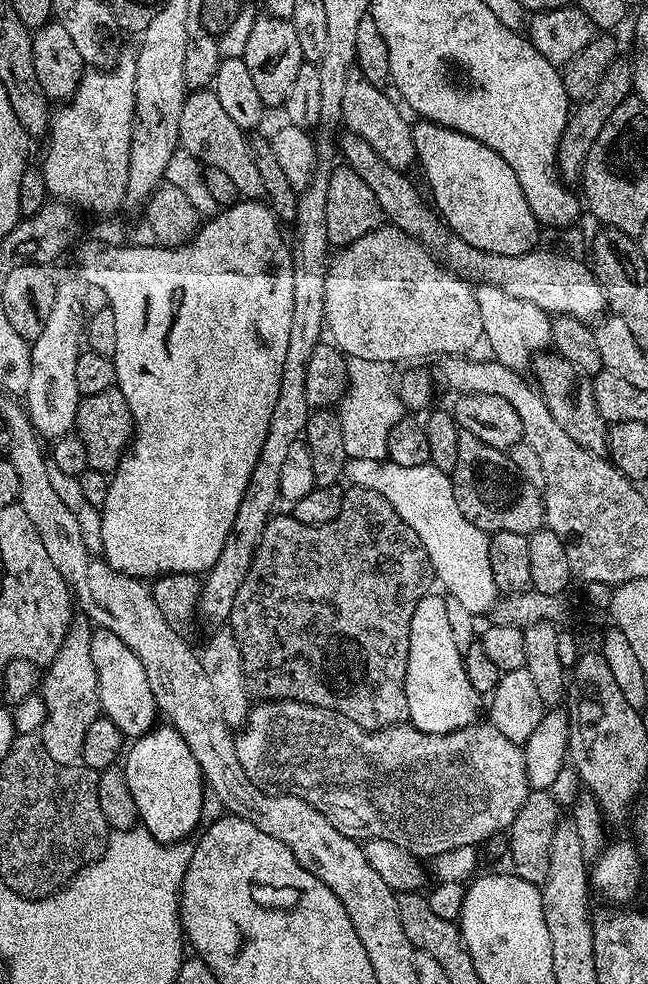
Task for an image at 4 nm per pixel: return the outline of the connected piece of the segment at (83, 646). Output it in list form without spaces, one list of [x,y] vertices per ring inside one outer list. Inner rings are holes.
[[[83,614],[77,615],[72,625],[68,627],[68,633],[58,654],[51,657],[49,664],[52,665],[49,666],[48,672],[46,668],[40,681],[38,695],[45,702],[45,720],[38,735],[40,741],[46,746],[46,754],[50,754],[50,758],[54,758],[54,762],[59,764],[75,764],[81,759],[86,732],[90,729],[91,723],[102,716],[98,694],[98,674],[94,670],[94,658],[90,654],[93,631],[92,621]]]

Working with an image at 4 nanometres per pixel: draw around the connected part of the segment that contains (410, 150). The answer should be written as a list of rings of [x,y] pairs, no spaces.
[[[353,74],[346,82],[346,90],[342,93],[342,124],[351,135],[362,138],[376,151],[378,158],[391,168],[408,170],[417,163],[412,137],[410,120],[400,113],[401,105],[387,96],[384,88],[374,86],[364,76]]]

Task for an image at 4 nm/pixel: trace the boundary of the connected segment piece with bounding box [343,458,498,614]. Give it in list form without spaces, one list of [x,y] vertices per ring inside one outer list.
[[[352,458],[346,462],[343,479],[349,480],[347,483],[357,488],[375,490],[378,494],[382,494],[382,498],[386,498],[386,502],[390,502],[390,506],[394,506],[398,518],[402,518],[402,522],[406,522],[406,526],[410,526],[410,530],[418,534],[422,546],[426,546],[426,554],[432,563],[435,579],[445,588],[443,591],[448,596],[458,598],[458,602],[465,604],[466,610],[474,614],[481,614],[480,612],[484,611],[487,613],[495,608],[498,589],[494,582],[494,570],[490,570],[489,533],[474,526],[474,522],[470,522],[466,514],[458,510],[458,502],[454,498],[454,486],[449,473],[438,470],[430,462],[422,466],[398,466],[387,459]]]

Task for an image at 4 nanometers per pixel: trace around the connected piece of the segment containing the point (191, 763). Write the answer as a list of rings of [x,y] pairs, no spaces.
[[[168,724],[153,727],[131,744],[125,753],[126,762],[123,761],[122,767],[137,806],[139,823],[163,844],[187,841],[188,835],[201,827],[206,791],[201,768],[194,754],[176,729]]]

